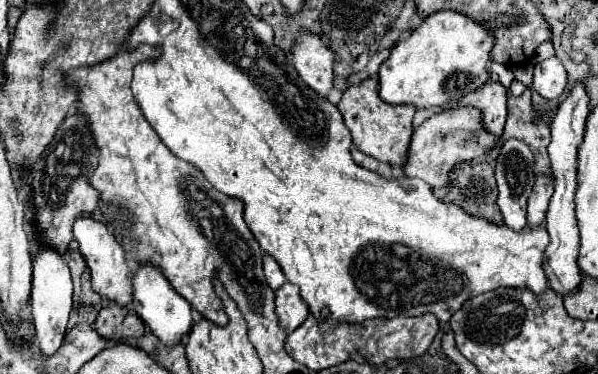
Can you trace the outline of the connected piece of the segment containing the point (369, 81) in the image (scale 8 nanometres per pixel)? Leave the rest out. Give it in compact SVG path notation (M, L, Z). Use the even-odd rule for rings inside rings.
M370 76L360 84L348 86L338 102L338 110L344 116L344 124L350 130L352 142L358 150L396 168L400 168L406 162L408 144L412 138L412 118L416 108L384 104L378 96L378 76Z

